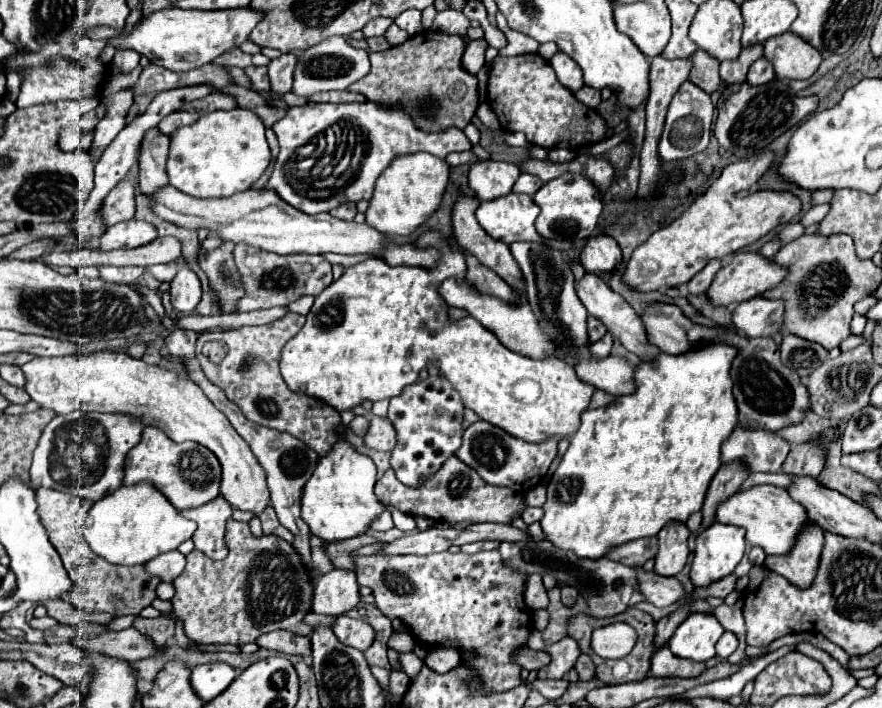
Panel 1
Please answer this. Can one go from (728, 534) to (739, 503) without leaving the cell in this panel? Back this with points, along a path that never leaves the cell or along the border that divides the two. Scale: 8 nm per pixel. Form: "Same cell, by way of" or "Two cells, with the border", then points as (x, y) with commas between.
Two cells, with the border (716, 520), (719, 521), (719, 523), (744, 527), (746, 531), (746, 542), (748, 542), (748, 547)

